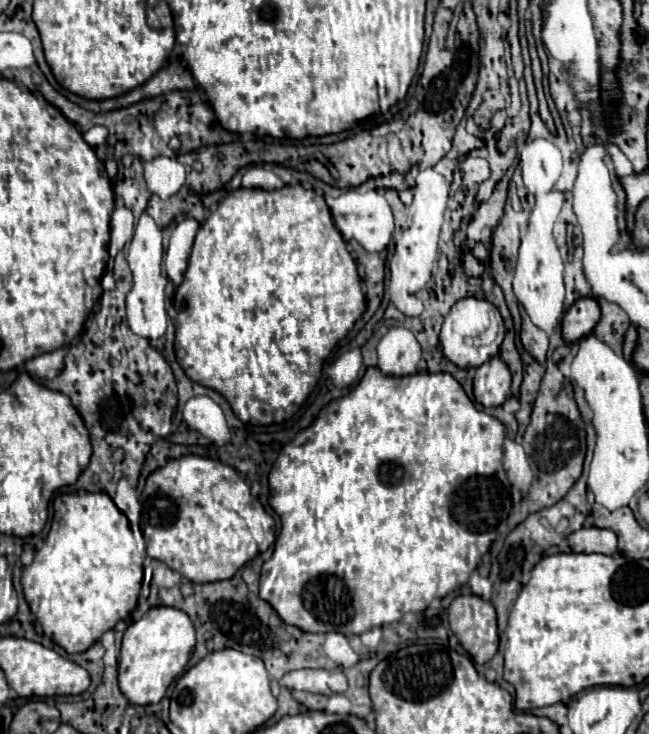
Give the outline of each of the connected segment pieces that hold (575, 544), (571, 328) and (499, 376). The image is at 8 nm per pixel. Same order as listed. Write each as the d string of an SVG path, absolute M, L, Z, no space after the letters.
M580 528L568 536L568 544L572 552L584 554L606 554L612 556L618 552L618 538L610 530L602 528Z
M594 298L576 300L562 320L562 336L566 342L578 342L588 336L600 320L600 308Z
M500 356L490 358L476 370L474 398L482 406L500 406L510 396L512 374Z

